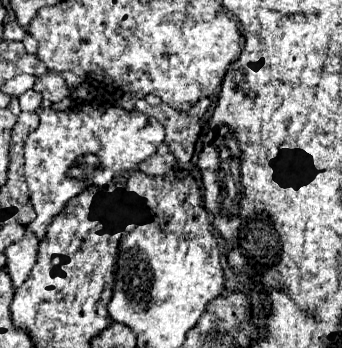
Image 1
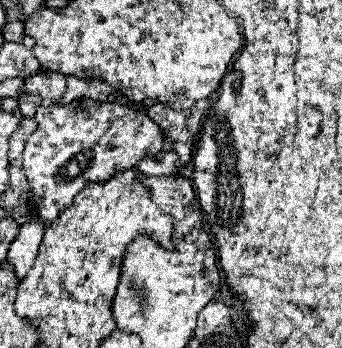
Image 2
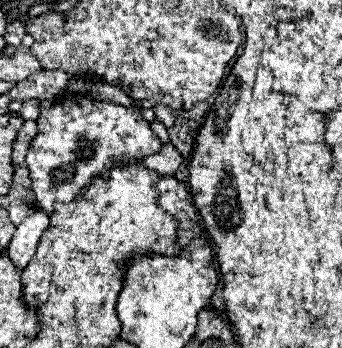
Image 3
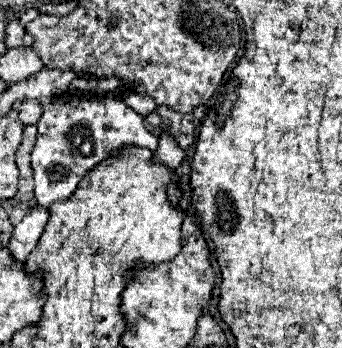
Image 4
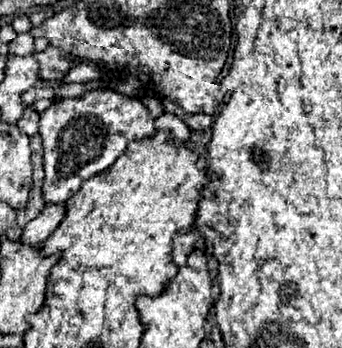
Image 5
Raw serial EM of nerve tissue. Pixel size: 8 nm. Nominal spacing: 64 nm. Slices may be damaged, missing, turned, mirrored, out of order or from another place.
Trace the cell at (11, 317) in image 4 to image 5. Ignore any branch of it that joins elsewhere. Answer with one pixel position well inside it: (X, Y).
(23, 276)

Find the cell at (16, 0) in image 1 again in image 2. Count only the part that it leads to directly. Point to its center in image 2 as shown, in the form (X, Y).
(32, 3)

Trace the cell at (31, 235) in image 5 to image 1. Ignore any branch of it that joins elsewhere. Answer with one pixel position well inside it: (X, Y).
(21, 256)

